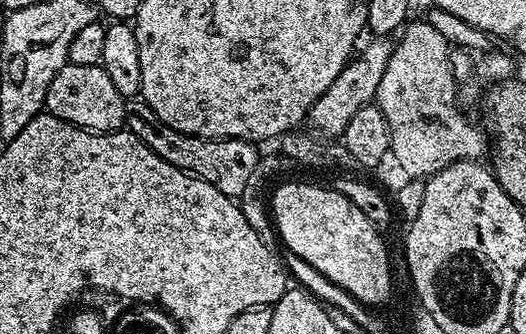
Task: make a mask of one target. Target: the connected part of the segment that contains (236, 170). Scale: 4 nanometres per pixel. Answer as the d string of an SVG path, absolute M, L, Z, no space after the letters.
M142 97L126 99L123 125L153 152L157 152L161 160L194 174L196 178L204 178L226 198L242 199L248 193L247 185L256 177L255 167L261 154L255 151L254 141L245 138L198 138L196 134L180 134L177 128L157 117Z

